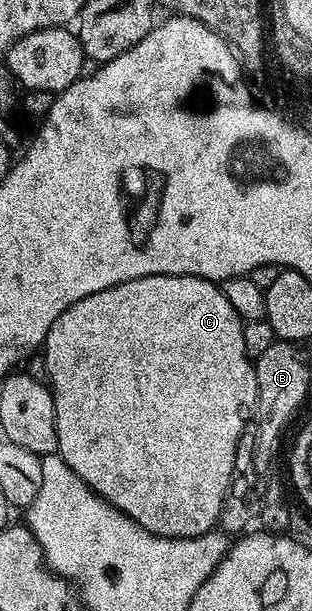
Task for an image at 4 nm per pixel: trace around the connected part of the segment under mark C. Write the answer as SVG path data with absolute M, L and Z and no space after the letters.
M150 275L106 287L106 291L94 291L86 299L78 299L50 327L46 335L42 352L50 371L50 388L56 412L56 444L60 458L63 459L102 499L106 499L118 511L125 513L134 523L146 531L163 537L197 537L211 533L217 528L220 512L224 510L224 500L230 496L234 474L238 468L236 448L240 445L240 436L244 433L244 424L248 416L253 416L256 407L256 366L246 351L242 339L244 322L238 311L230 307L226 295L222 295L219 284L201 277L175 277L174 275Z

